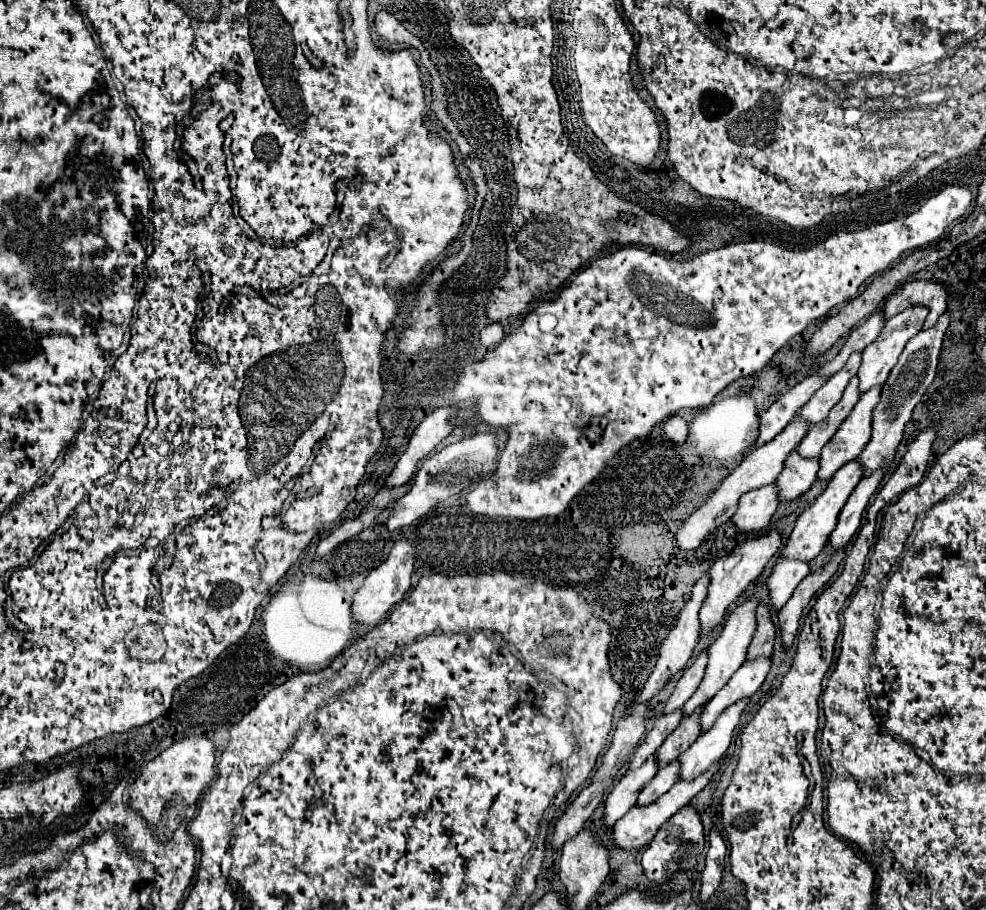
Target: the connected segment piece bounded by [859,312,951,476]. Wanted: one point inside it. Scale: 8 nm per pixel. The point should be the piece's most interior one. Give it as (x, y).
(917, 365)

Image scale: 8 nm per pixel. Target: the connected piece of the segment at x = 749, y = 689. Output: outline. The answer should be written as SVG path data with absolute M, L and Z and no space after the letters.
M755 658L755 660L745 660L743 666L729 678L729 682L717 692L707 706L703 708L701 714L701 732L709 730L717 716L737 700L745 696L753 696L761 684L765 682L767 674L771 672L771 658Z

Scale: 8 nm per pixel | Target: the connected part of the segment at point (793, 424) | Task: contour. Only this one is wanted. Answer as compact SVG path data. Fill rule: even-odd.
M797 414L797 416L789 422L789 426L785 426L785 430L783 430L781 434L777 434L777 438L773 438L773 440L767 442L765 446L759 446L759 448L749 450L749 452L743 456L741 464L721 482L721 486L715 490L715 494L711 494L711 498L709 498L693 516L689 516L689 518L683 522L683 526L681 526L681 530L677 532L677 538L675 538L677 546L679 546L681 550L695 550L695 548L703 542L703 538L705 538L713 528L717 528L717 526L721 526L723 522L731 520L731 516L737 512L737 502L739 502L741 494L745 494L745 492L749 492L749 490L753 490L753 488L761 488L761 486L765 486L765 484L775 482L777 474L781 474L781 470L783 470L785 458L787 458L789 452L797 446L797 442L801 442L801 438L805 438L807 430L809 430L809 428L801 422L801 414Z

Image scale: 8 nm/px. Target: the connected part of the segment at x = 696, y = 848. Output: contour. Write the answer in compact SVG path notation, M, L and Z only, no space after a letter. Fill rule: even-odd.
M687 804L659 828L655 838L651 840L651 844L643 852L641 864L645 868L645 876L649 880L661 884L677 870L691 870L697 864L703 848L705 848L705 834L703 834L701 816L695 810L695 806Z

